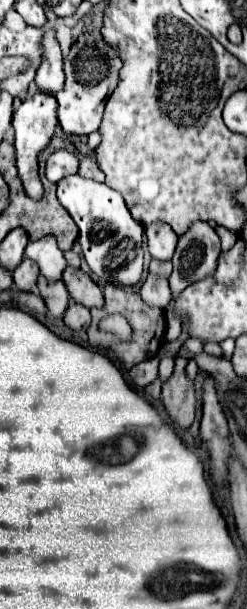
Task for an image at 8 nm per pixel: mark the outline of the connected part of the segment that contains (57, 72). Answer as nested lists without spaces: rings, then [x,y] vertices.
[[[53,32],[45,34],[43,40],[43,62],[37,70],[35,76],[35,84],[41,92],[45,94],[57,94],[59,90],[63,90],[65,84],[65,74],[63,74],[63,56],[61,56],[61,48],[53,36]]]

